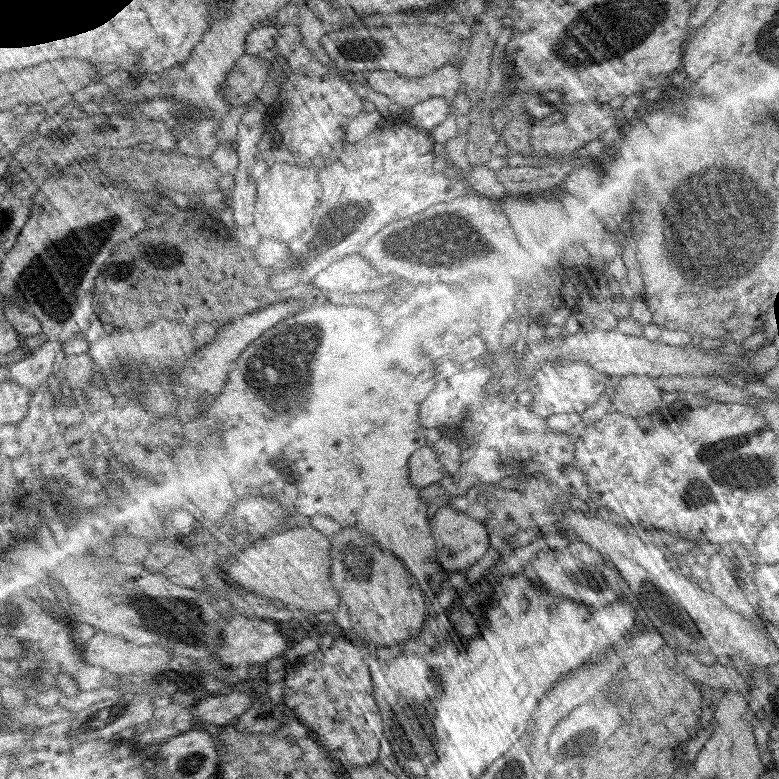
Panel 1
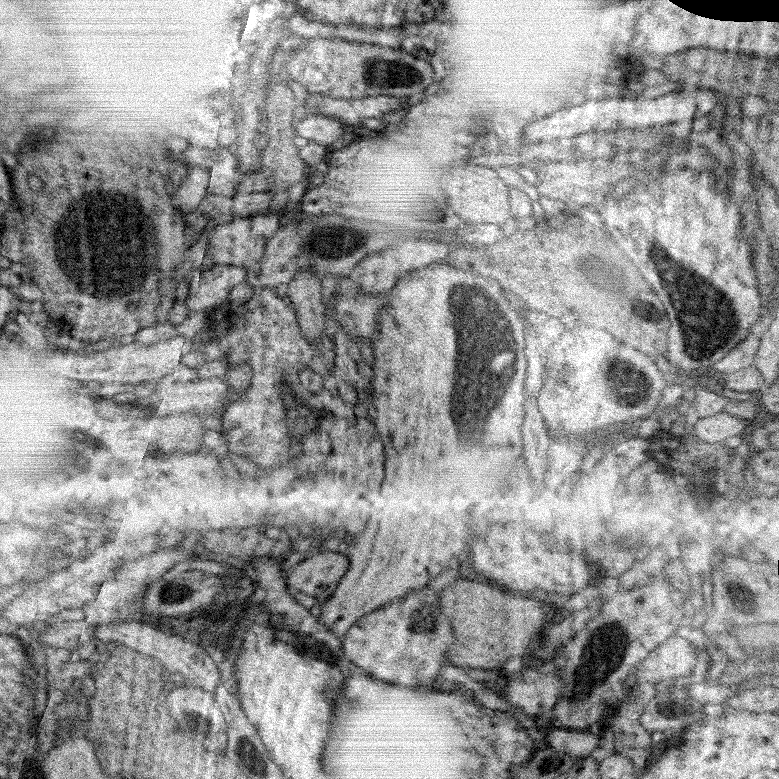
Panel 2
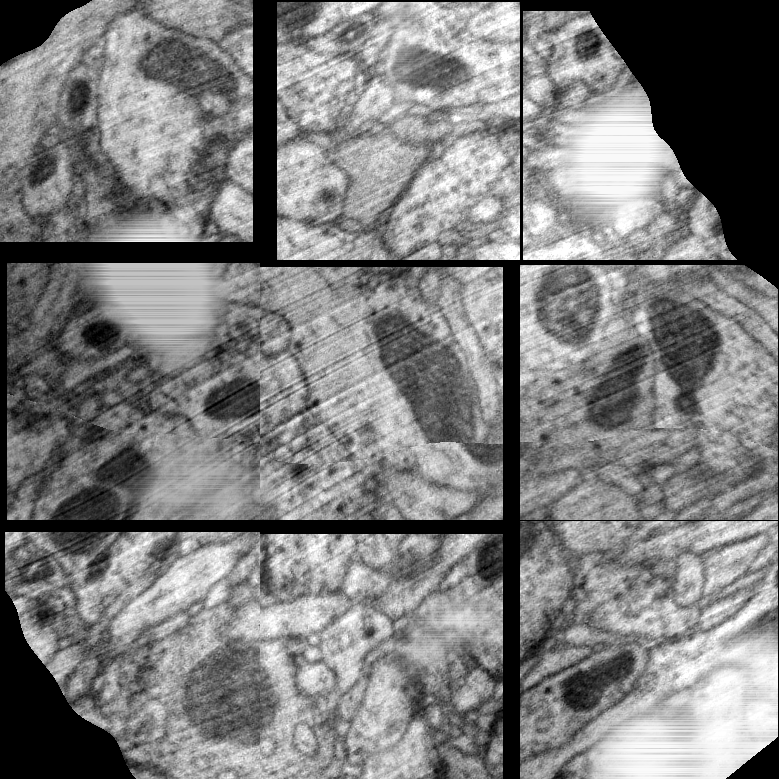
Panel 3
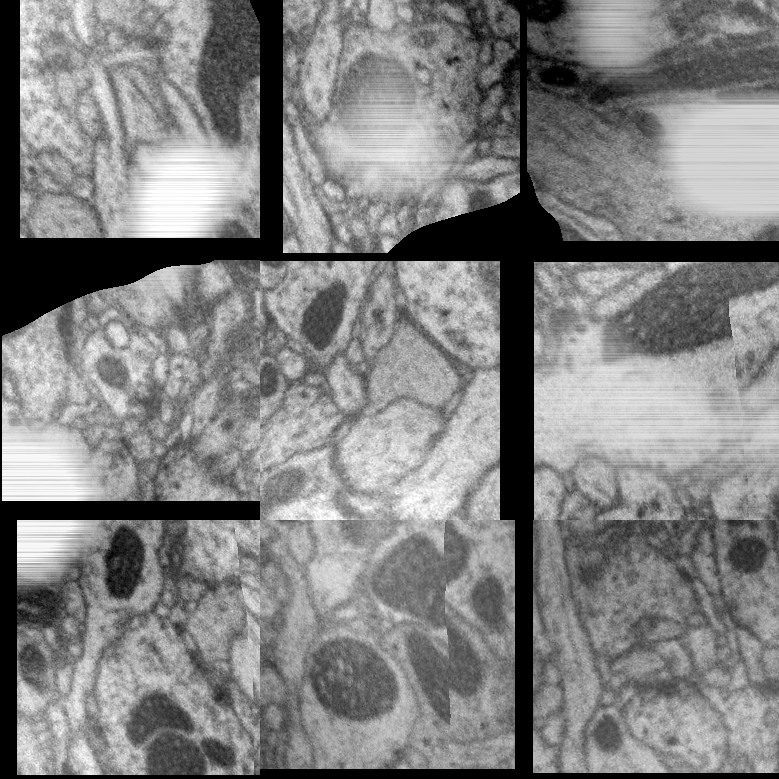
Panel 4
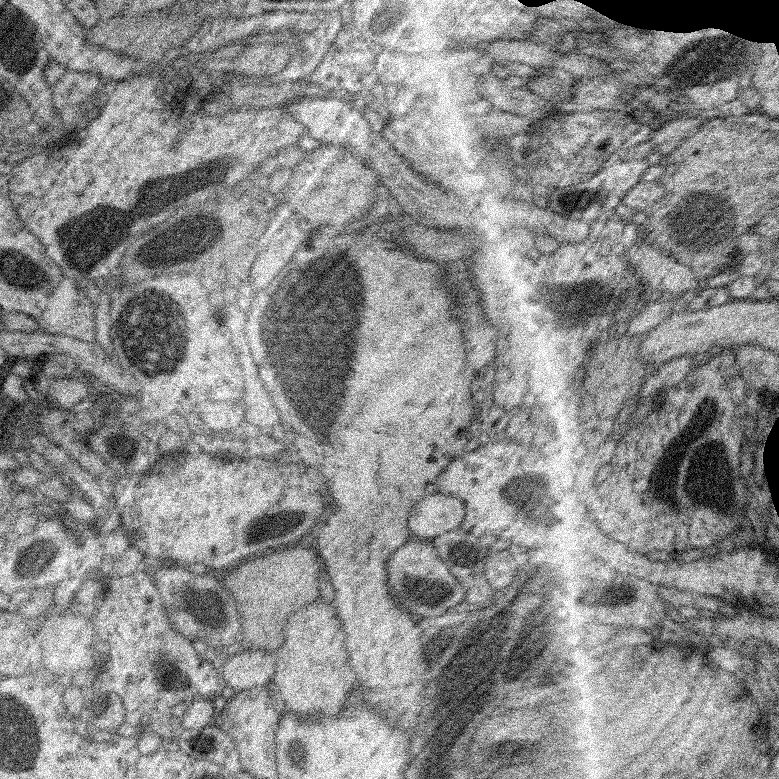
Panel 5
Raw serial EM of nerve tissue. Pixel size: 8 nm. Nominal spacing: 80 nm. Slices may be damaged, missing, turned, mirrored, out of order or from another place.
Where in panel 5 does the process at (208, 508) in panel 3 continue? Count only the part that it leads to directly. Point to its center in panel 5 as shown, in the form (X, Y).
(617, 374)

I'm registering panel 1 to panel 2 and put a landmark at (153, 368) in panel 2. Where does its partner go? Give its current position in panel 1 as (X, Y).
(673, 369)

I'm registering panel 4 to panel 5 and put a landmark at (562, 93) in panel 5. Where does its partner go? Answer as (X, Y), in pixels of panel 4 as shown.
(727, 689)

